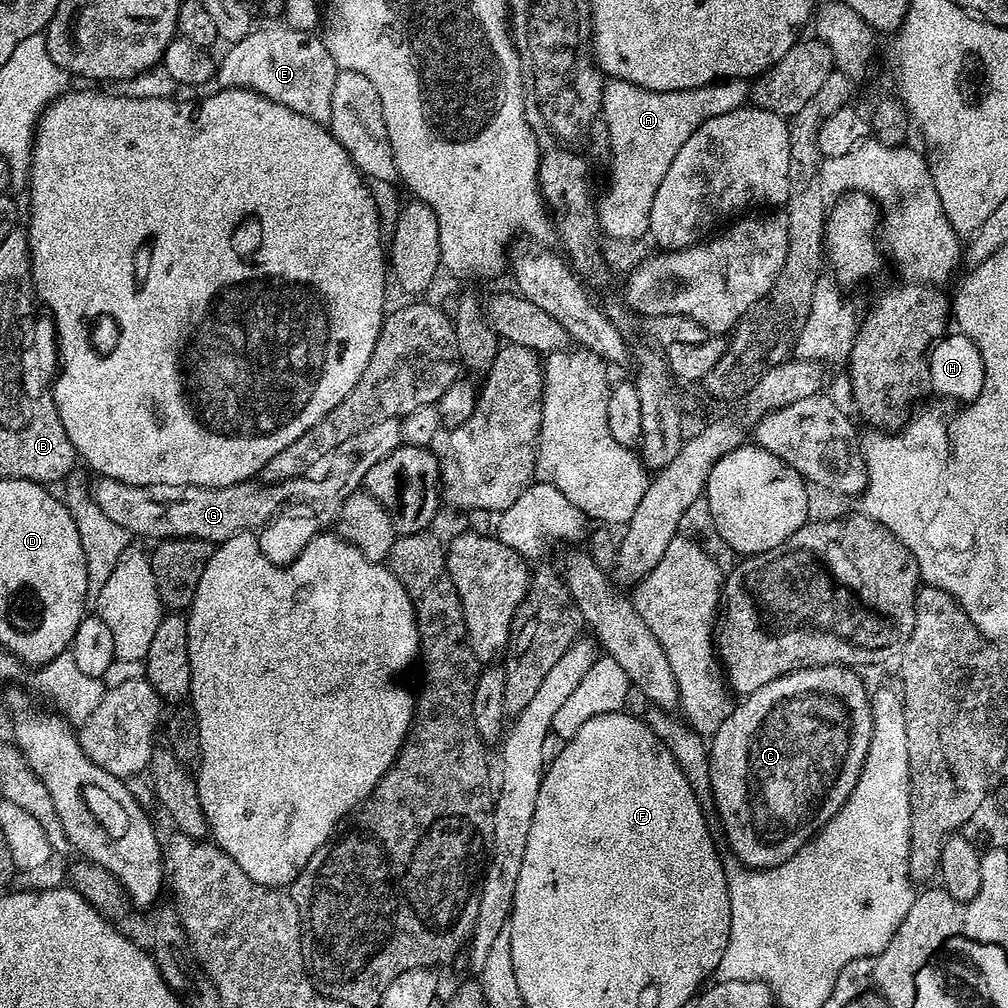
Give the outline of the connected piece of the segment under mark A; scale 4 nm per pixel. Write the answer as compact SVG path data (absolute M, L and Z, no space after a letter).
M609 79L600 96L600 111L603 127L608 127L612 169L608 172L608 189L595 201L603 235L613 240L647 237L654 194L658 194L658 185L666 178L674 154L682 150L682 142L686 142L702 122L743 108L749 100L748 80L718 80L690 90L651 92L625 80Z

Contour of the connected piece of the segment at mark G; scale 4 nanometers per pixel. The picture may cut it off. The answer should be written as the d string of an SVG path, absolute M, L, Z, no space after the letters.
M255 479L244 480L241 484L231 484L221 488L207 488L206 486L166 486L165 484L123 484L117 480L95 481L90 491L95 499L98 510L110 518L110 522L118 522L133 537L149 536L152 542L162 540L207 540L219 542L229 540L240 532L259 530L283 509L283 504L288 500L287 483L264 484L261 486Z

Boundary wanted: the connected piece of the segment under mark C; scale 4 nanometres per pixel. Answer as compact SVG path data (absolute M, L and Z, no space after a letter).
M824 664L820 668L799 668L788 672L784 676L766 682L758 690L739 701L740 705L733 707L728 716L718 726L716 732L711 733L708 757L710 758L710 782L707 787L712 791L712 800L716 803L716 812L720 815L720 824L724 827L724 836L728 839L731 855L740 861L741 865L753 870L773 868L786 862L803 845L807 844L824 823L841 808L846 798L854 790L864 765L864 759L870 746L872 737L872 706L870 692L864 689L864 684L855 676L853 669L838 664Z

